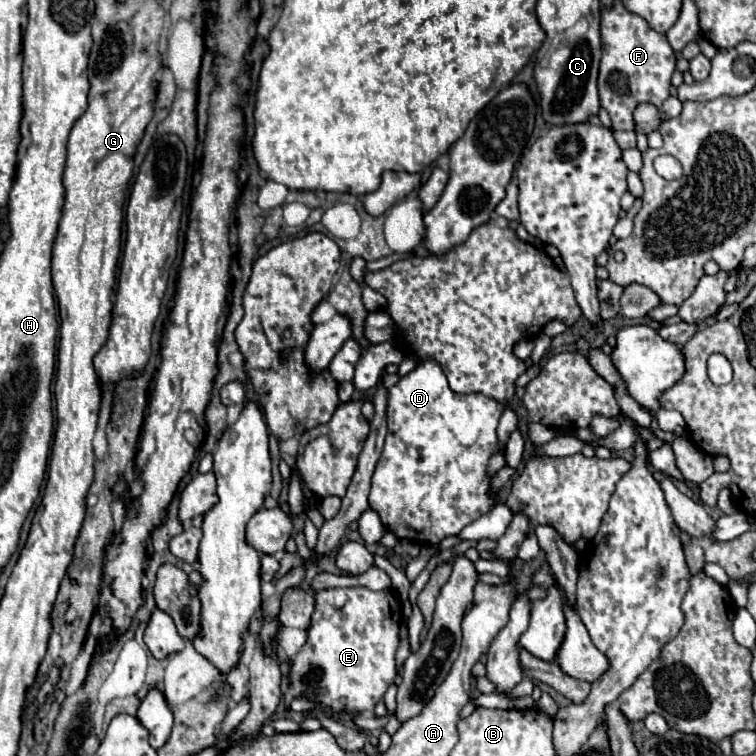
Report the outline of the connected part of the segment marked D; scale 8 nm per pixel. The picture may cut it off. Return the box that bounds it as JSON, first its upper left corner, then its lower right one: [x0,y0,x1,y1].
[370,361,504,545]

